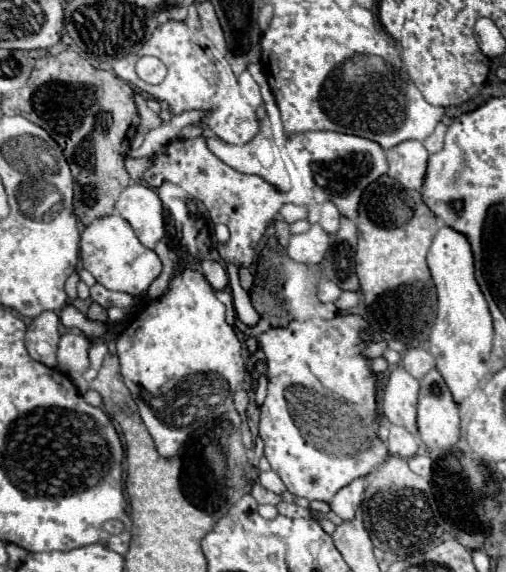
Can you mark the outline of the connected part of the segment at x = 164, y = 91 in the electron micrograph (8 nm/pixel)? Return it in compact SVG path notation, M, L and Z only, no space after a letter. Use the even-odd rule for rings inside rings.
M186 19L184 21L166 21L166 23L162 23L160 27L156 27L156 31L152 33L152 37L144 43L144 47L142 47L138 53L134 53L134 55L130 55L130 57L122 57L122 59L118 59L118 61L114 63L114 73L116 73L122 81L132 83L136 89L148 93L152 99L156 99L156 101L160 101L160 103L168 103L168 109L170 109L174 115L180 115L180 113L184 113L184 111L202 111L202 113L206 113L200 123L206 125L208 129L212 129L218 139L222 139L222 141L226 141L226 143L232 143L232 145L244 145L244 143L248 143L248 141L258 133L258 129L260 129L260 123L258 123L256 113L254 113L255 107L253 102L262 101L260 88L257 83L254 85L256 91L258 91L258 95L254 95L252 87L246 87L245 89L245 87L241 87L241 84L239 86L237 80L239 76L229 74L227 61L226 66L220 68L221 73L218 75L215 67L215 57L226 57L228 52L223 30L220 37L218 37L218 35L206 35L206 33L202 31L202 25L200 25L200 28L190 27L190 25L188 27L185 22ZM142 55L160 57L160 61L168 67L168 75L166 75L166 79L164 79L160 85L148 85L148 83L144 83L142 79L138 79L138 75L136 75L136 71L134 71L134 65L136 65L136 61L138 61Z

